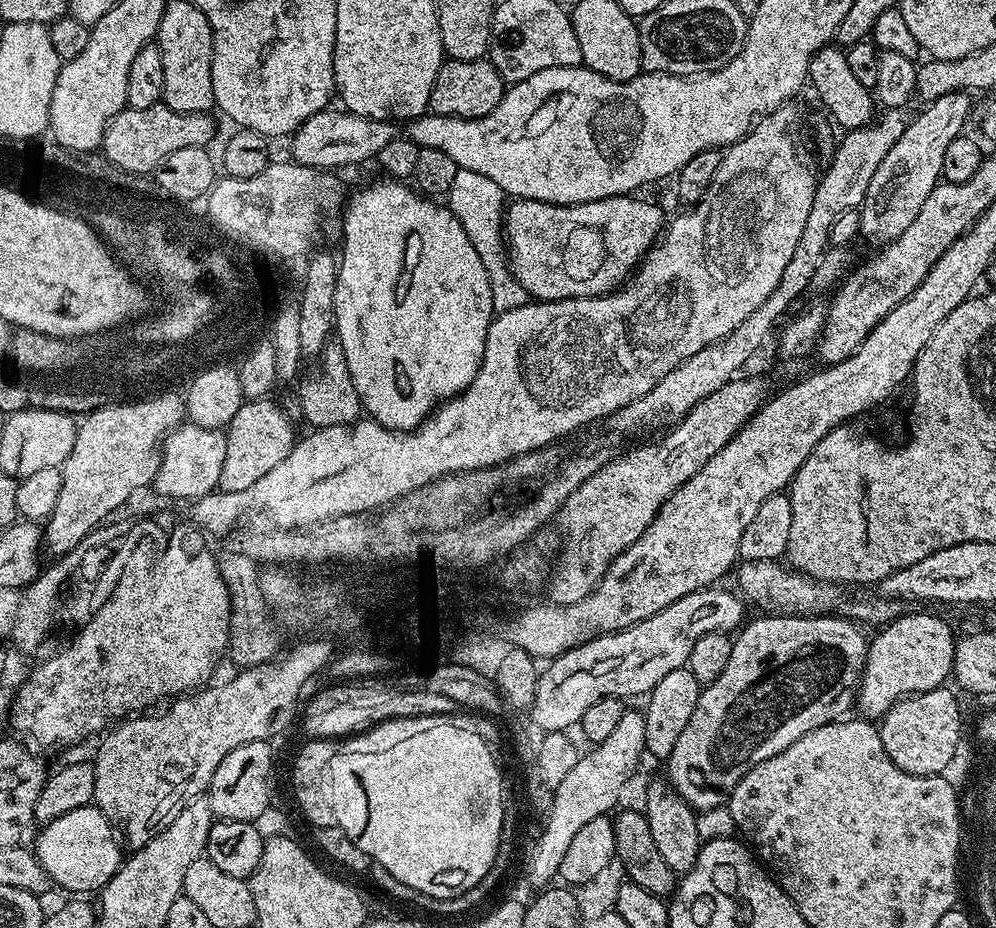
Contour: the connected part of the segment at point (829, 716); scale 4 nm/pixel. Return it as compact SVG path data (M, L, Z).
M760 614L757 620L749 619L735 633L730 650L730 662L726 662L726 670L714 678L714 682L703 685L698 706L694 706L694 714L690 714L690 722L686 722L686 727L678 737L678 742L674 742L674 750L668 755L666 767L668 767L667 783L672 785L672 789L679 794L688 805L697 813L705 812L711 808L719 808L731 796L734 786L746 775L751 768L758 766L758 762L766 762L766 758L774 758L774 754L782 754L786 746L798 742L802 734L810 734L818 726L831 724L833 720L841 719L848 708L848 703L853 703L854 693L857 691L860 675L864 673L864 663L868 653L869 637L864 636L865 629L861 625L837 614L817 614L817 615L793 615L793 614Z

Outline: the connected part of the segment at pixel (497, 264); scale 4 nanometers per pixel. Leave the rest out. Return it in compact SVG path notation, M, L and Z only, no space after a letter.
M457 168L454 182L446 194L446 206L456 215L462 230L466 230L466 238L478 250L478 258L482 258L482 266L486 266L492 291L492 307L497 313L514 310L518 306L529 303L530 297L522 285L512 278L512 270L506 259L506 241L504 239L504 210L506 197L502 186L486 178L486 174L474 174L474 170Z

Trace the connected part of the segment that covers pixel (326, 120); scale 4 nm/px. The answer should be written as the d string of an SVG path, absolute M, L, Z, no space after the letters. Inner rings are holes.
M347 110L332 111L316 112L292 133L291 159L295 163L321 170L340 170L336 168L344 168L347 164L360 164L363 160L371 161L380 153L382 146L398 139L397 125L391 120L371 120Z

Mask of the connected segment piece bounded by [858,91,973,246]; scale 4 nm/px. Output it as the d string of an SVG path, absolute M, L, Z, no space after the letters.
M967 91L942 94L936 100L927 101L925 107L907 121L902 136L894 142L890 152L879 163L874 178L870 181L866 196L858 209L860 214L859 235L864 236L868 244L883 246L896 240L918 218L918 210L922 210L922 202L930 198L930 190L934 190L942 180L942 158L946 158L946 149L954 138L965 131L964 123L972 112L973 98Z

